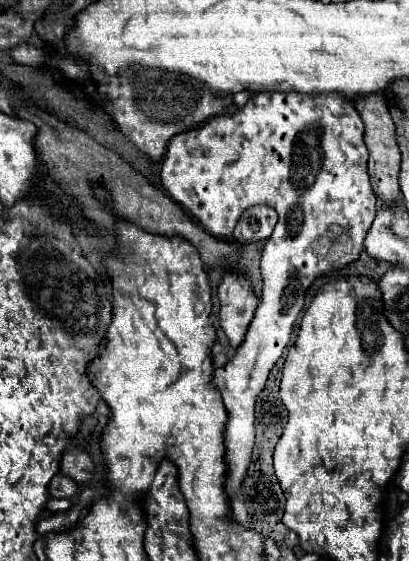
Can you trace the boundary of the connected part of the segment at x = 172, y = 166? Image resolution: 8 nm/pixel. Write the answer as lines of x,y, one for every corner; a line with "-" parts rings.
258,92
254,94
246,106
240,110
236,110
234,114
226,114
226,116
214,116
210,118
202,128
194,128
190,132
182,132
182,136
174,136
174,140
170,140
164,162
162,162
162,186
168,190
168,194
182,204
186,210
190,210
190,214
212,234
218,238
230,238
234,232
235,226
243,214
243,212
256,204
268,204
278,212
278,224
272,232
270,242
264,248
264,260
260,262
262,268
262,280
264,280
264,290
262,290
262,300
260,306
256,310
256,316
248,328
246,340
240,344
236,356
232,360
228,360
228,364
224,368
218,368
214,372
212,384
216,386
216,390
222,394
226,412
228,412
228,426
226,426
226,464
228,464
228,482
226,482
226,492
230,498
234,498
236,490
240,488
242,478
246,476
246,468
250,464
250,452
254,446
254,404
256,404
256,396
264,390
264,384
268,380
268,374
272,370
272,366
278,362
278,358
282,356
284,348
290,342
292,336
292,328
294,328
294,320
298,318
300,310
304,308
304,294
308,290
308,286
314,282
316,276
326,274
332,268
342,268
354,260
358,260
360,250
362,250
362,236
366,234
366,228
370,228
372,220
374,220
374,212
376,212
376,194
370,186
370,178
368,178
368,150
364,144
364,122
360,118
360,114
356,112
354,104
338,92
330,92
330,94
302,94
302,92

